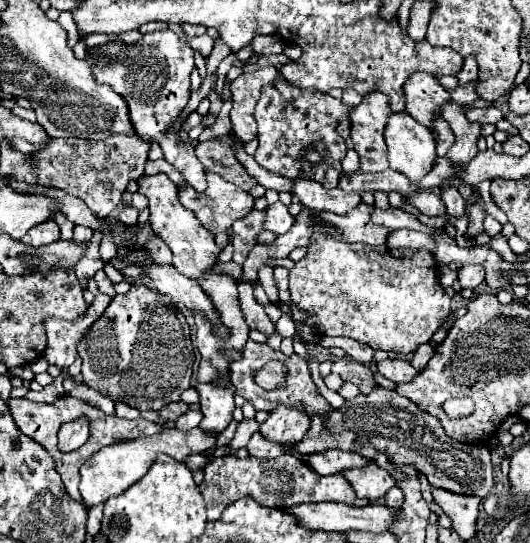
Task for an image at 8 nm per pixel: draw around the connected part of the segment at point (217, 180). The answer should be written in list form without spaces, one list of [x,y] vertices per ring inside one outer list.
[[[208,173],[208,189],[204,193],[196,193],[188,183],[180,187],[180,203],[186,209],[192,209],[194,215],[198,217],[198,221],[204,225],[204,229],[208,229],[214,237],[220,249],[224,249],[228,245],[228,229],[236,219],[244,219],[252,209],[254,209],[254,199],[250,193],[238,189],[236,185],[230,185],[228,181],[224,181],[222,177]]]

